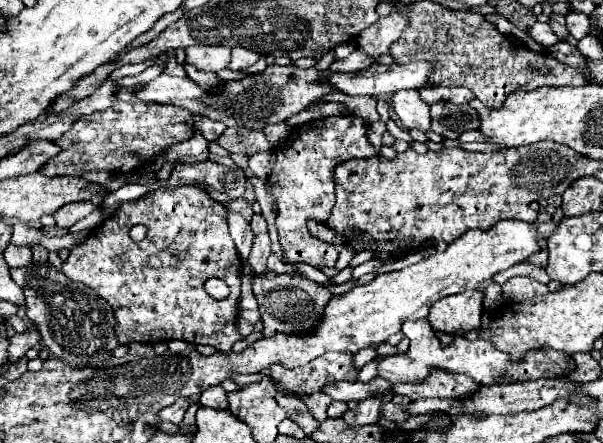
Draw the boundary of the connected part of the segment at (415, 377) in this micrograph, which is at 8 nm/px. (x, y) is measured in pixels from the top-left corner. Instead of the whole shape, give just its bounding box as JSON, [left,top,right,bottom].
[378,320,576,386]

